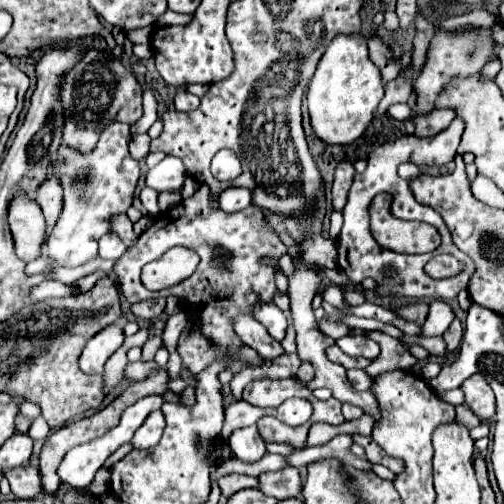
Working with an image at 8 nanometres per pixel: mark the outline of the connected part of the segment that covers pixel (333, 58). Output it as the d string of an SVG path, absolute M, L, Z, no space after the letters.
M337 34L327 46L309 84L309 114L315 136L325 144L351 144L371 124L377 104L383 98L379 68L371 62L363 34Z

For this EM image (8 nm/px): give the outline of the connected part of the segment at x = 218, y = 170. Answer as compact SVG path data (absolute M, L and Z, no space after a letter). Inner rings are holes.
M221 150L211 161L211 172L220 181L232 181L241 174L241 162L235 152ZM231 170L231 172L229 172Z

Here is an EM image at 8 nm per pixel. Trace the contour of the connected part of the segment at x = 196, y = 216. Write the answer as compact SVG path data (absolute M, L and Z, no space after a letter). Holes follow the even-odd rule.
M201 184L197 194L181 200L171 210L163 212L157 222L145 230L139 238L139 242L129 248L113 266L113 274L117 278L119 290L125 296L129 304L153 298L153 296L179 296L179 300L193 310L197 310L203 326L203 334L217 344L223 350L229 350L231 354L237 352L241 340L235 336L231 328L231 318L239 312L251 312L251 304L255 302L269 302L273 300L273 294L277 292L275 286L275 270L271 266L259 264L261 256L273 256L281 258L287 252L271 224L267 222L267 216L261 208L249 206L239 212L213 212L209 208L209 188L207 184ZM173 246L187 246L195 250L201 256L201 262L191 278L185 278L183 282L169 286L159 292L151 292L141 284L141 268L163 256Z

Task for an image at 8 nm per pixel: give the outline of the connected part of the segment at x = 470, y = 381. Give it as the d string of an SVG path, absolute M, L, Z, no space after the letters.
M481 374L469 376L463 382L461 390L465 392L465 404L471 408L473 414L477 414L479 418L491 418L495 414L493 390L489 388L489 384Z

